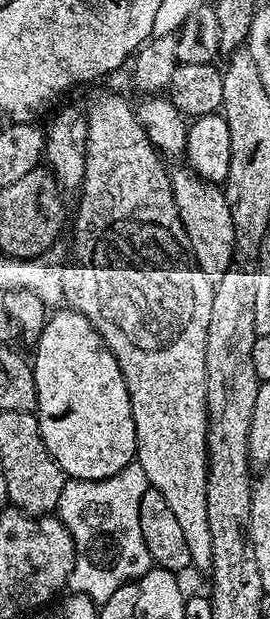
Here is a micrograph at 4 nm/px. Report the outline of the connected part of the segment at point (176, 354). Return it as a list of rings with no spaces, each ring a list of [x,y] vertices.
[[[94,94],[84,110],[86,124],[86,172],[80,187],[82,195],[78,198],[78,211],[74,214],[74,259],[62,270],[62,294],[66,297],[65,305],[71,310],[80,312],[96,328],[96,332],[106,343],[107,350],[116,356],[120,364],[120,372],[124,376],[124,384],[128,388],[128,396],[132,404],[132,420],[136,424],[136,440],[138,453],[136,461],[144,468],[144,476],[151,487],[164,496],[164,500],[172,508],[180,528],[184,528],[184,537],[188,544],[188,552],[193,569],[196,571],[210,570],[212,564],[212,531],[208,526],[208,496],[206,495],[206,341],[208,340],[208,319],[212,316],[212,296],[214,282],[211,275],[205,274],[198,267],[194,253],[188,240],[188,232],[184,232],[184,224],[178,215],[178,205],[174,199],[175,183],[170,183],[166,175],[163,155],[158,147],[152,145],[146,136],[146,128],[142,125],[135,107],[129,106],[118,94],[105,98],[102,94]]]

